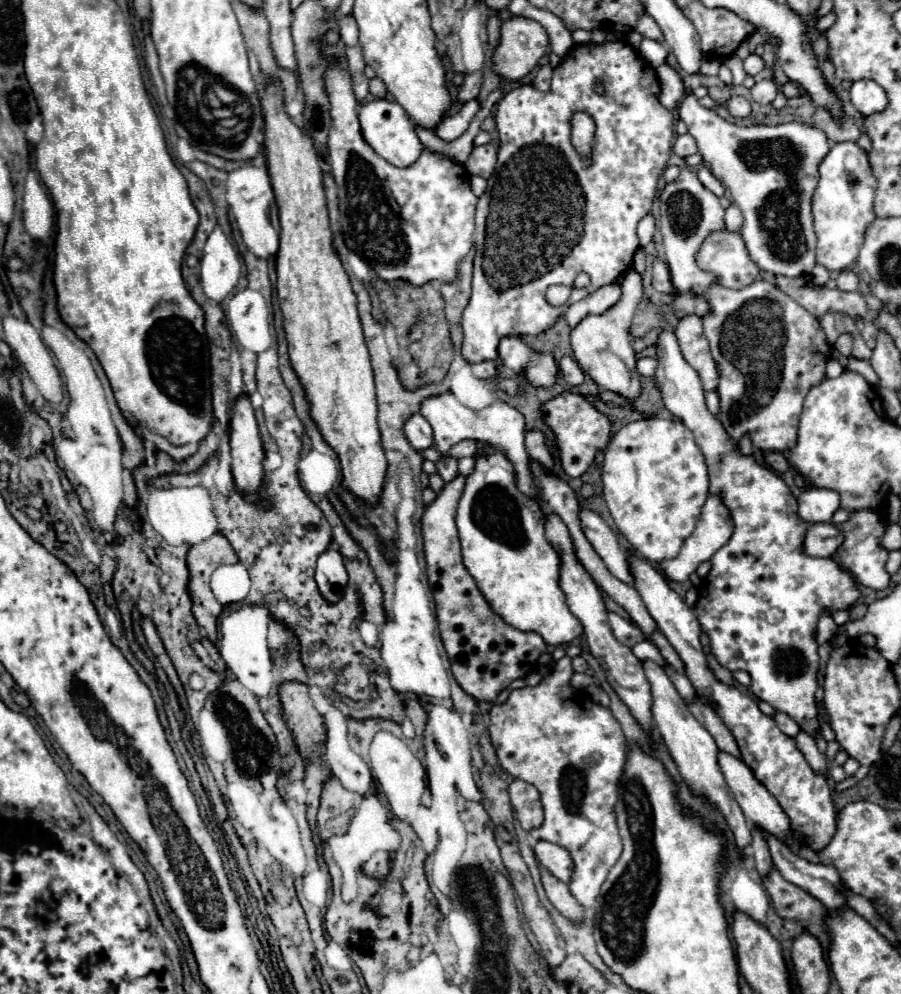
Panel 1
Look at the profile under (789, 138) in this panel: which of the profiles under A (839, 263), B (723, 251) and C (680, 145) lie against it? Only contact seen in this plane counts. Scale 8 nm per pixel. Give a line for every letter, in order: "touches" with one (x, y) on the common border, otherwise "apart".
A: touches (812, 201)
B: touches (749, 254)
C: touches (695, 140)

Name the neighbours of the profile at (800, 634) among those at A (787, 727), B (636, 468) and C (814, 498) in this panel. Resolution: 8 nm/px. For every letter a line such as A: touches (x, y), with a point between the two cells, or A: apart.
A: touches (791, 718)
B: touches (699, 449)
C: touches (799, 514)

